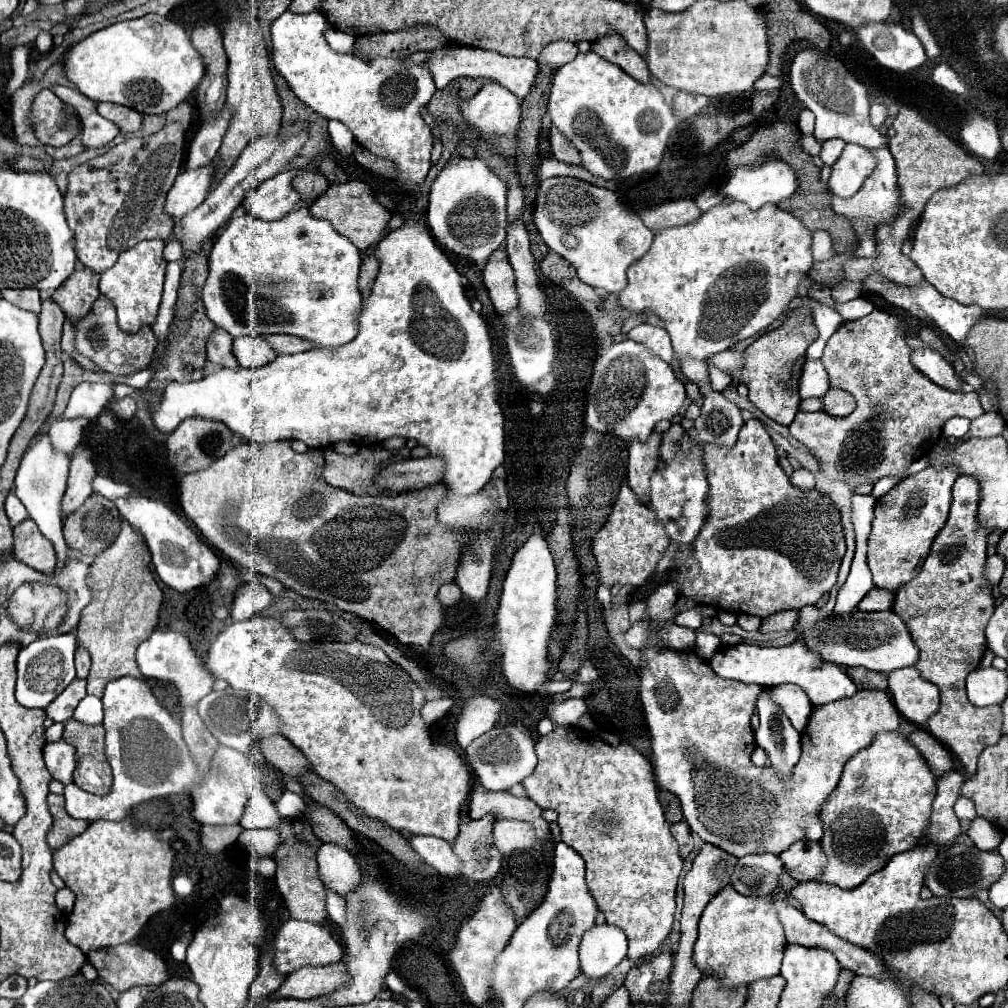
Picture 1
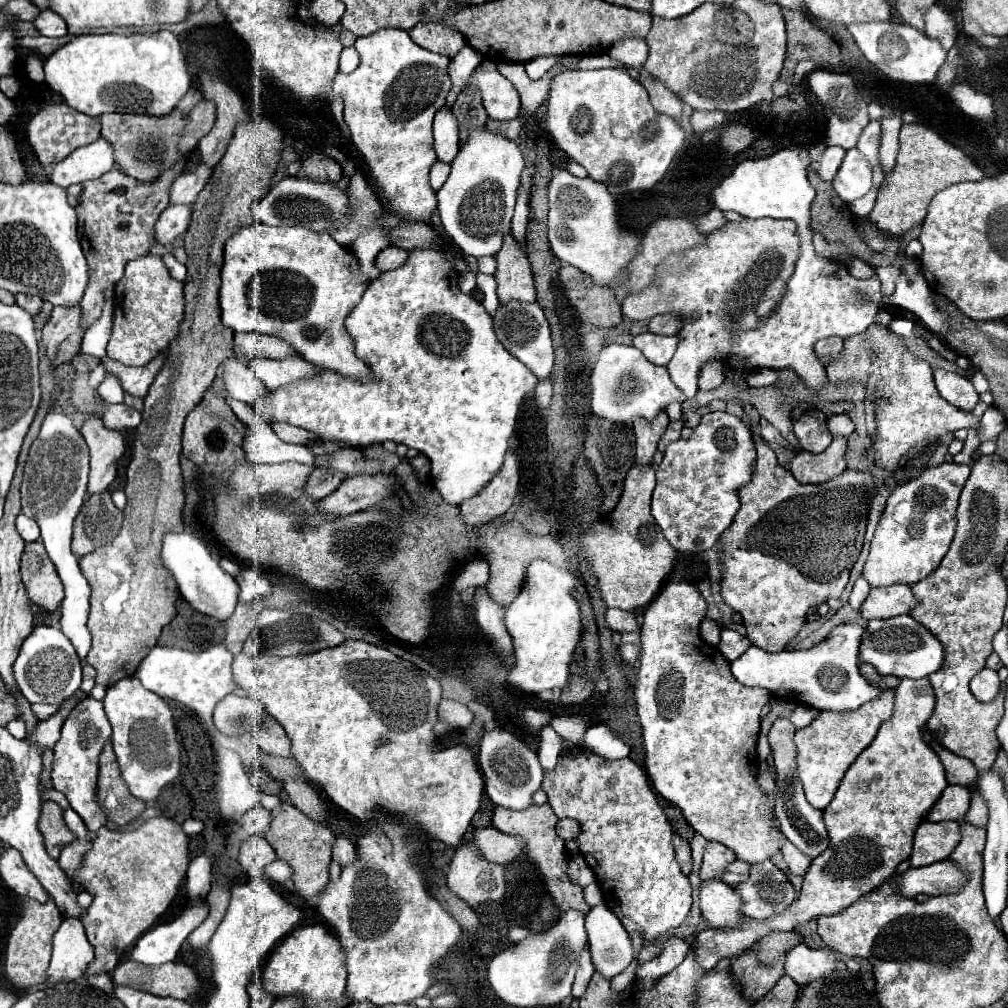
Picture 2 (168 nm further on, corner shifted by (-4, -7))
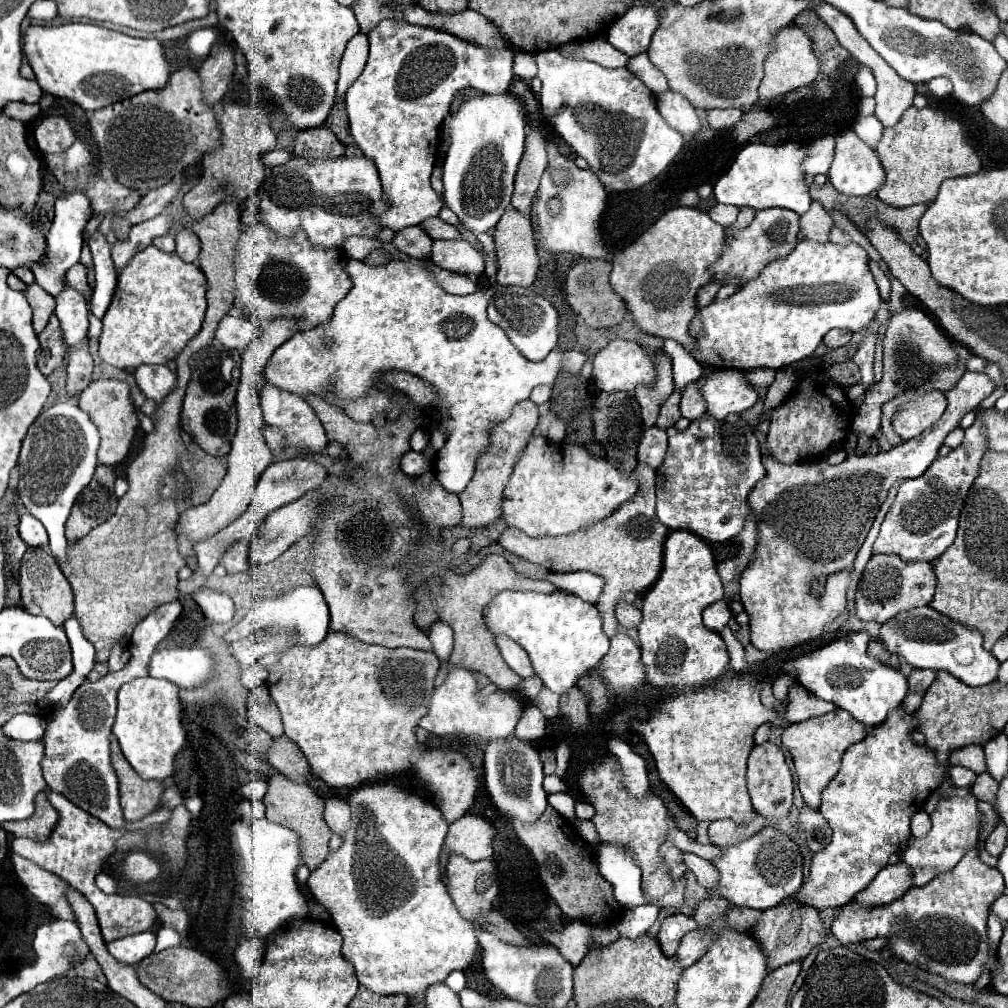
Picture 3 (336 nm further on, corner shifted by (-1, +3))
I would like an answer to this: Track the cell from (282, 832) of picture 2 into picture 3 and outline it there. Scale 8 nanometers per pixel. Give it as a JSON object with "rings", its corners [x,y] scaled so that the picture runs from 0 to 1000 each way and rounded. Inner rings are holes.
{"rings":[[[272,768],[266,776],[266,786],[262,790],[264,798],[264,812],[276,815],[280,819],[288,819],[300,835],[300,853],[308,863],[313,863],[325,849],[325,835],[327,835],[327,821],[321,815],[321,796],[319,792],[302,778],[292,778],[280,768]]]}

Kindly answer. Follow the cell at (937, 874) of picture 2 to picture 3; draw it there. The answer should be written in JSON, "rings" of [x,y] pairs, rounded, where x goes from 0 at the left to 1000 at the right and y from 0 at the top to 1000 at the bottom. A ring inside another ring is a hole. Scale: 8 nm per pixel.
{"rings":[[[895,855],[875,861],[869,871],[857,881],[847,893],[857,899],[871,899],[871,897],[883,897],[903,881],[903,863],[895,859]]]}

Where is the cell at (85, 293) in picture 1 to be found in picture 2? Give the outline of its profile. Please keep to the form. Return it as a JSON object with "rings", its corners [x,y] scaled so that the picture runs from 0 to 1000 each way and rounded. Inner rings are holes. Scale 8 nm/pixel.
{"rings":[[[53,306],[51,317],[41,331],[41,343],[45,345],[51,365],[70,359],[78,349],[80,335],[80,306]]]}

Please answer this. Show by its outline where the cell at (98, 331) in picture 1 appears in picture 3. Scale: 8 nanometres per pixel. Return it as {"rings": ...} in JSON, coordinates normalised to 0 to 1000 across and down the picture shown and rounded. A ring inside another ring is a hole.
{"rings":[[[141,361],[133,367],[137,385],[153,399],[159,399],[175,383],[175,371],[165,361]]]}

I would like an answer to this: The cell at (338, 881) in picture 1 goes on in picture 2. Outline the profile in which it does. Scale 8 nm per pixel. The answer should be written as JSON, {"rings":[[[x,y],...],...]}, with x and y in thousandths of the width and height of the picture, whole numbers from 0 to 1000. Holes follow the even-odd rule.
{"rings":[[[334,829],[332,837],[330,837],[330,853],[336,855],[338,859],[346,857],[346,853],[350,853],[352,849],[352,839],[348,835],[348,831],[344,829]]]}

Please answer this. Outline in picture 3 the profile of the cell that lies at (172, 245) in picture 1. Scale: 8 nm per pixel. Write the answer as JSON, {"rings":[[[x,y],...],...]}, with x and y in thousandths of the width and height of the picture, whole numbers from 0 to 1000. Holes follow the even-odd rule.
{"rings":[[[179,226],[175,230],[175,252],[183,260],[192,260],[196,256],[196,250],[198,250],[198,242],[194,232],[190,232],[190,228],[187,226]]]}

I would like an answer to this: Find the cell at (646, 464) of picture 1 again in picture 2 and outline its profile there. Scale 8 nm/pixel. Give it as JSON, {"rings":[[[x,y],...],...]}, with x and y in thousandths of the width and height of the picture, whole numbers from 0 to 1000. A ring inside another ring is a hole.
{"rings":[[[654,409],[650,417],[640,417],[640,415],[632,415],[628,419],[628,427],[632,433],[632,456],[634,460],[646,460],[648,450],[652,448],[652,438],[656,435],[656,431],[660,429],[664,421],[664,413],[662,409]]]}

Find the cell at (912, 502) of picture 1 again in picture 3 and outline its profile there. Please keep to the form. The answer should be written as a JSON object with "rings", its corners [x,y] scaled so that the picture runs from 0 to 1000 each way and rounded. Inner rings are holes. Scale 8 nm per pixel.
{"rings":[[[970,411],[966,421],[958,425],[954,442],[944,446],[938,454],[929,454],[915,472],[893,480],[889,496],[881,506],[867,538],[867,550],[889,550],[899,558],[927,558],[948,534],[950,510],[972,466],[970,460],[978,444],[978,425],[974,423],[974,413]]]}

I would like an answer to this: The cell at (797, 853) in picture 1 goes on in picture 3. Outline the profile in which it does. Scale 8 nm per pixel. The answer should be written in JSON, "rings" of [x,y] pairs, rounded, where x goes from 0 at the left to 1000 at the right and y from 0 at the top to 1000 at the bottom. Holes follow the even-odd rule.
{"rings":[[[758,736],[754,740],[748,740],[748,744],[744,746],[744,752],[742,752],[740,772],[742,772],[742,786],[746,792],[746,800],[754,810],[758,810],[762,815],[770,815],[784,806],[784,802],[786,802],[786,768],[778,754],[776,744],[770,738]]]}

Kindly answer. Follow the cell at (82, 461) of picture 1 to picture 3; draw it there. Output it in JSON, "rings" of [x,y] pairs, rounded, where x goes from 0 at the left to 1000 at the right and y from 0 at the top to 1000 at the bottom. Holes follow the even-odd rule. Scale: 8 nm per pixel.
{"rings":[[[95,377],[79,391],[79,405],[89,413],[89,417],[97,423],[99,429],[99,444],[97,444],[97,460],[113,462],[117,460],[129,446],[133,429],[137,425],[135,407],[127,393],[127,381],[119,377]]]}

